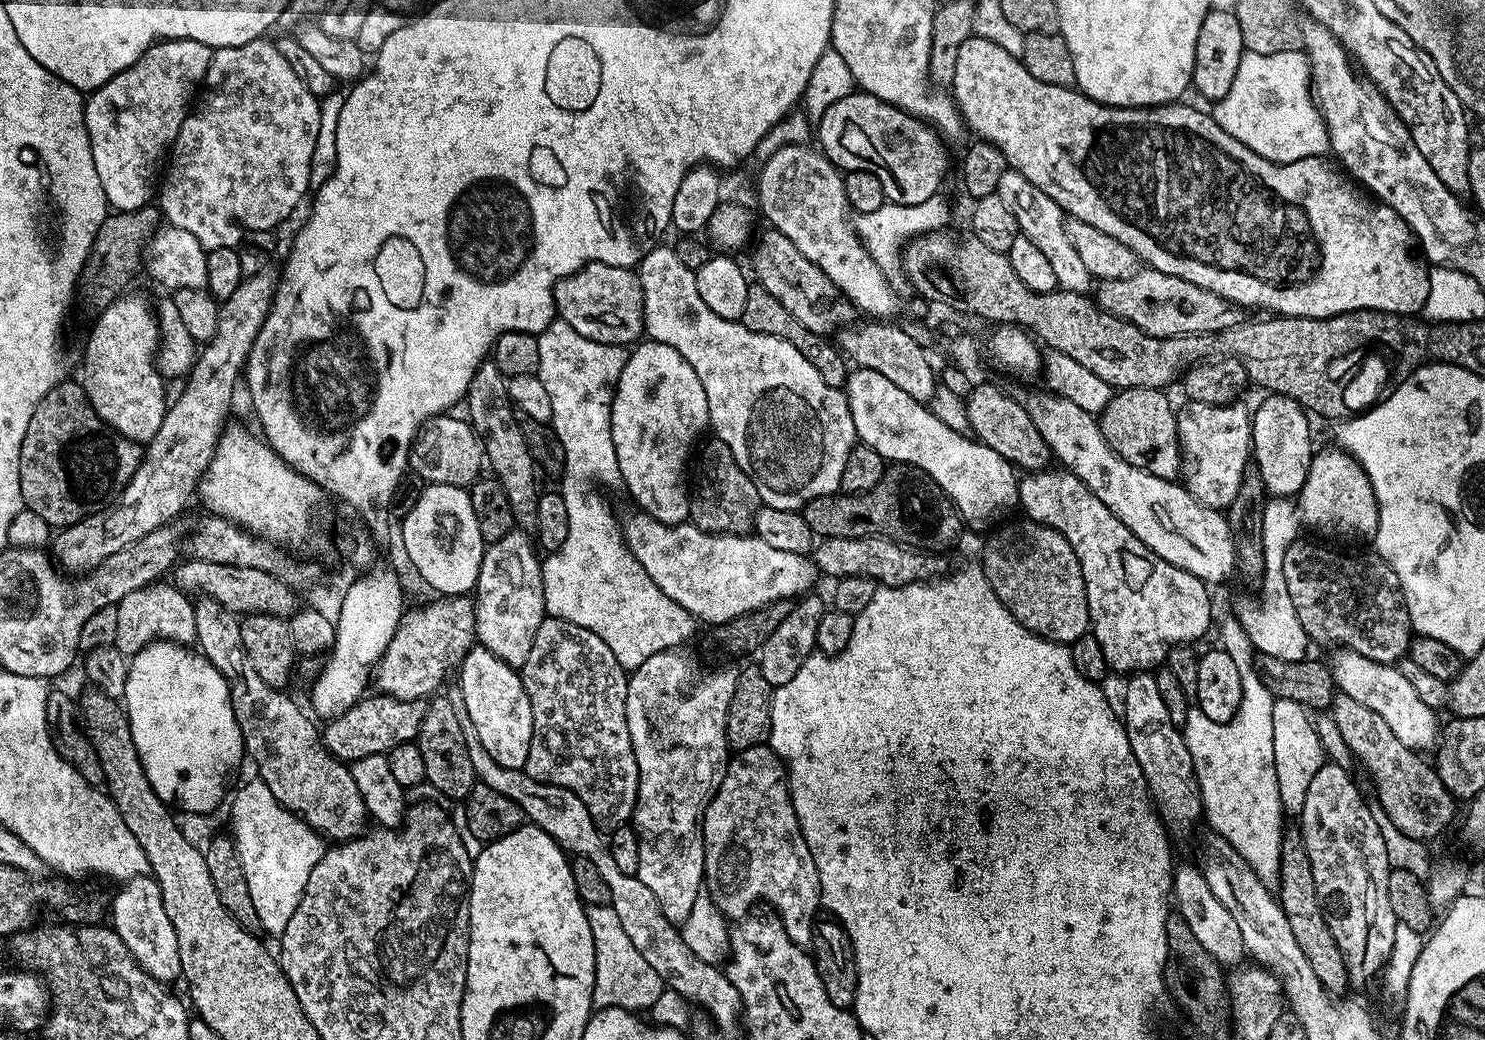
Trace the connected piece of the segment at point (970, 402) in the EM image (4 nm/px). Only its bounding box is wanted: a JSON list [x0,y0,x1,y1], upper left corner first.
[966,383,1049,470]

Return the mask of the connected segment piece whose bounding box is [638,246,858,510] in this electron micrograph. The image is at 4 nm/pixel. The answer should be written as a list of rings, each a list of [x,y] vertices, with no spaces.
[[[675,247],[649,248],[640,259],[638,275],[644,295],[644,330],[649,340],[674,346],[698,374],[702,390],[706,390],[708,422],[715,439],[730,446],[730,454],[754,482],[761,501],[778,510],[800,510],[814,498],[840,492],[842,470],[846,458],[858,443],[854,419],[851,418],[848,397],[841,389],[826,386],[822,374],[777,336],[751,332],[739,320],[718,318],[698,294],[696,273],[678,262]]]

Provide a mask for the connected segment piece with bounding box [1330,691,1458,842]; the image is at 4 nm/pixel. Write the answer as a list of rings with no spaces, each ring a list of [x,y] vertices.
[[[1337,691],[1330,713],[1353,757],[1372,775],[1372,784],[1376,787],[1374,800],[1385,811],[1386,818],[1402,834],[1416,841],[1431,842],[1451,822],[1458,807],[1446,786],[1442,786],[1435,767],[1429,761],[1427,764],[1417,749],[1398,742],[1394,730],[1386,726],[1384,719],[1350,698],[1350,694]]]

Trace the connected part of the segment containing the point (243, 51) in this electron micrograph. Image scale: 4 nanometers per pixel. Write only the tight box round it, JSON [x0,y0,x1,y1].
[158,38,321,250]

